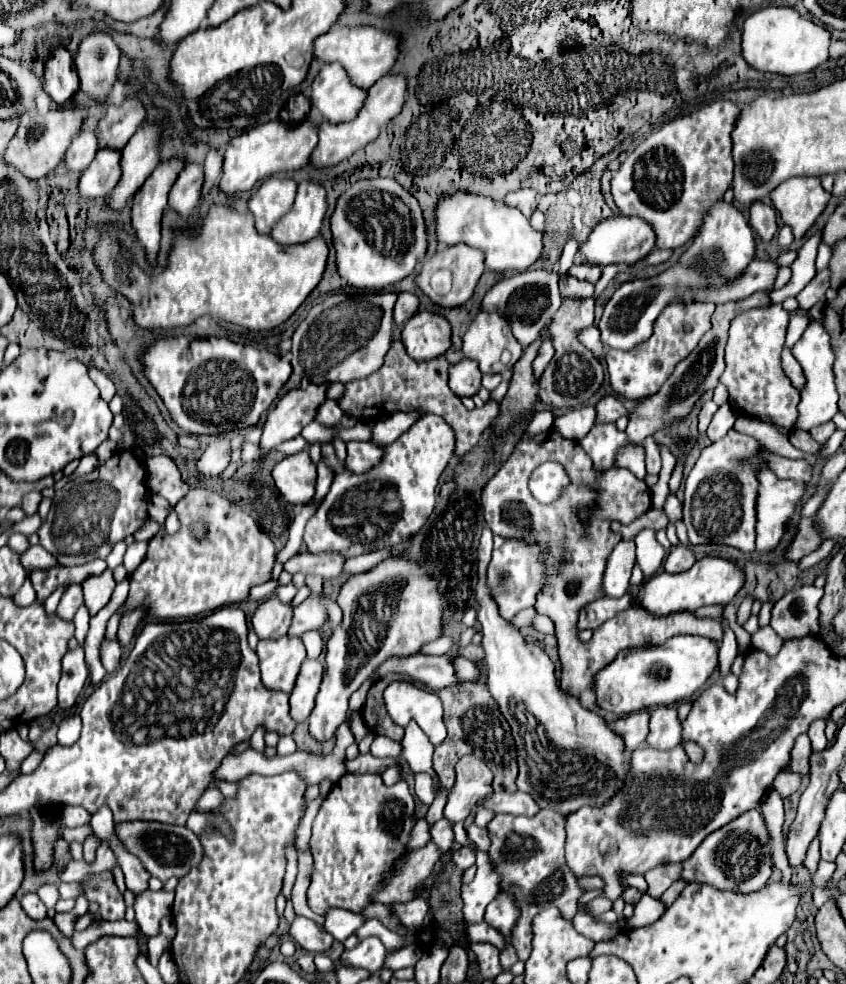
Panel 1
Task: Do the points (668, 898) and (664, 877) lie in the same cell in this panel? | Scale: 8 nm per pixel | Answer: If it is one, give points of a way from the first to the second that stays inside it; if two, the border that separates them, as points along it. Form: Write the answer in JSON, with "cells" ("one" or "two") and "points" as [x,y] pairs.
{"cells":"two","points":[[660,899],[660,897],[675,882],[677,882],[677,880],[680,879]]}

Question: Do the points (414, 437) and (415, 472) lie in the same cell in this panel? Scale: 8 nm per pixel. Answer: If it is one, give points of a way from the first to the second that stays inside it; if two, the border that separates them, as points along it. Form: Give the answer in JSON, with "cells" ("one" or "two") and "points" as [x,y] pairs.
{"cells":"one","points":[[423,452]]}

